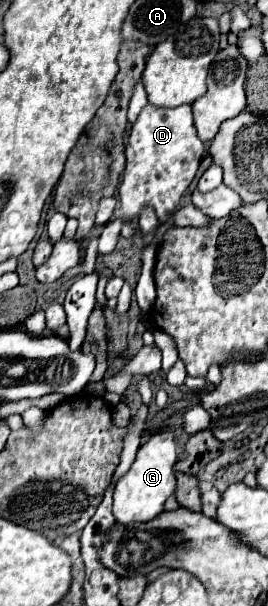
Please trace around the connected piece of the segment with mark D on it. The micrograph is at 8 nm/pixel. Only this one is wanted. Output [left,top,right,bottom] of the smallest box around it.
[119,103,205,221]

